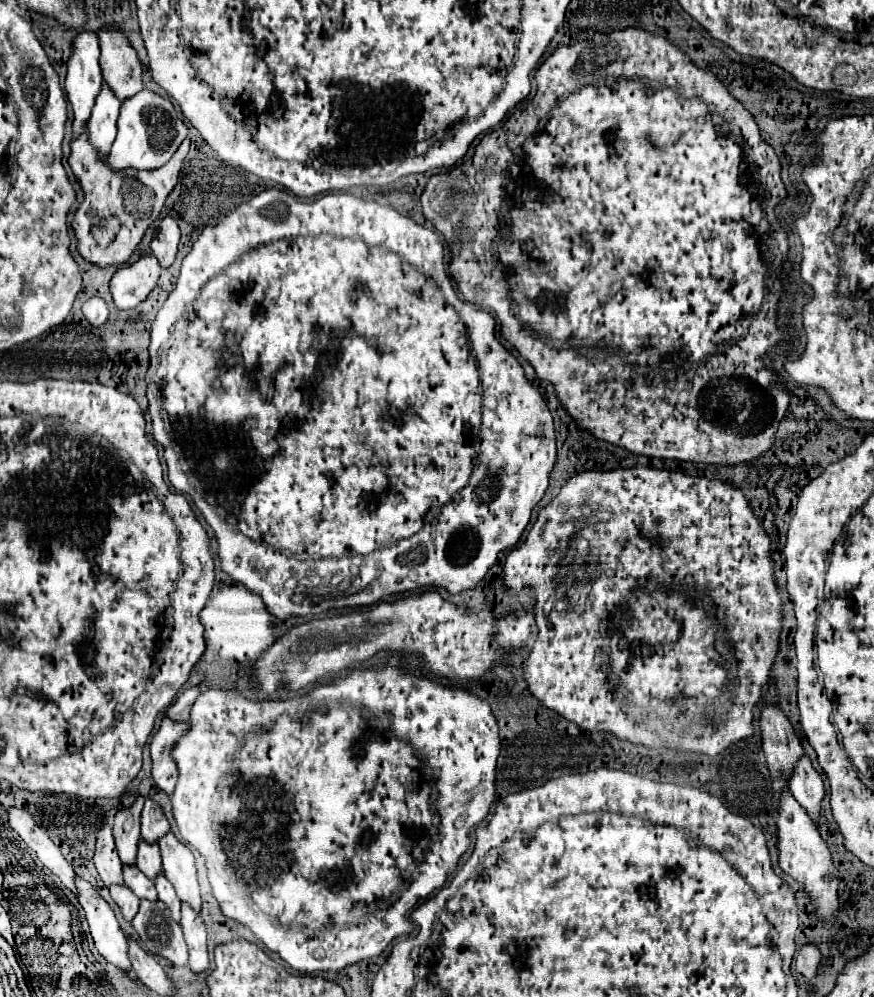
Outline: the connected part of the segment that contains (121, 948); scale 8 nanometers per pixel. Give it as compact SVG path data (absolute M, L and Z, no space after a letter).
M77 877L75 883L77 883L77 889L81 893L79 903L85 911L89 931L91 931L91 937L93 937L97 951L109 963L113 963L117 969L127 973L131 969L131 961L129 961L129 953L127 953L129 939L121 931L113 909L109 907L109 903L105 899L99 897L97 889L91 883L83 881L81 877Z

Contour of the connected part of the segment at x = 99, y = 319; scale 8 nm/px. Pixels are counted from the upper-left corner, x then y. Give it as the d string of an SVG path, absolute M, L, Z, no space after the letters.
M91 297L85 305L83 305L83 315L85 319L93 325L93 327L101 327L107 321L109 309L105 305L105 301L101 297Z

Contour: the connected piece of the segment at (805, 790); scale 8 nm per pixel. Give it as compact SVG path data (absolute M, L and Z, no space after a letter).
M807 755L801 757L801 761L797 761L795 773L789 781L789 791L793 793L795 801L799 801L799 805L807 811L811 821L817 825L821 813L821 801L825 797L825 787L821 775L811 767Z

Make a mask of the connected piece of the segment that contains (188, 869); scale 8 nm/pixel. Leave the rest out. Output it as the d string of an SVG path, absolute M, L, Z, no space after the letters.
M173 833L163 837L159 841L159 847L163 857L163 873L175 887L177 897L181 899L181 903L191 905L191 909L199 913L201 897L199 897L199 883L191 849L185 843L177 841Z

